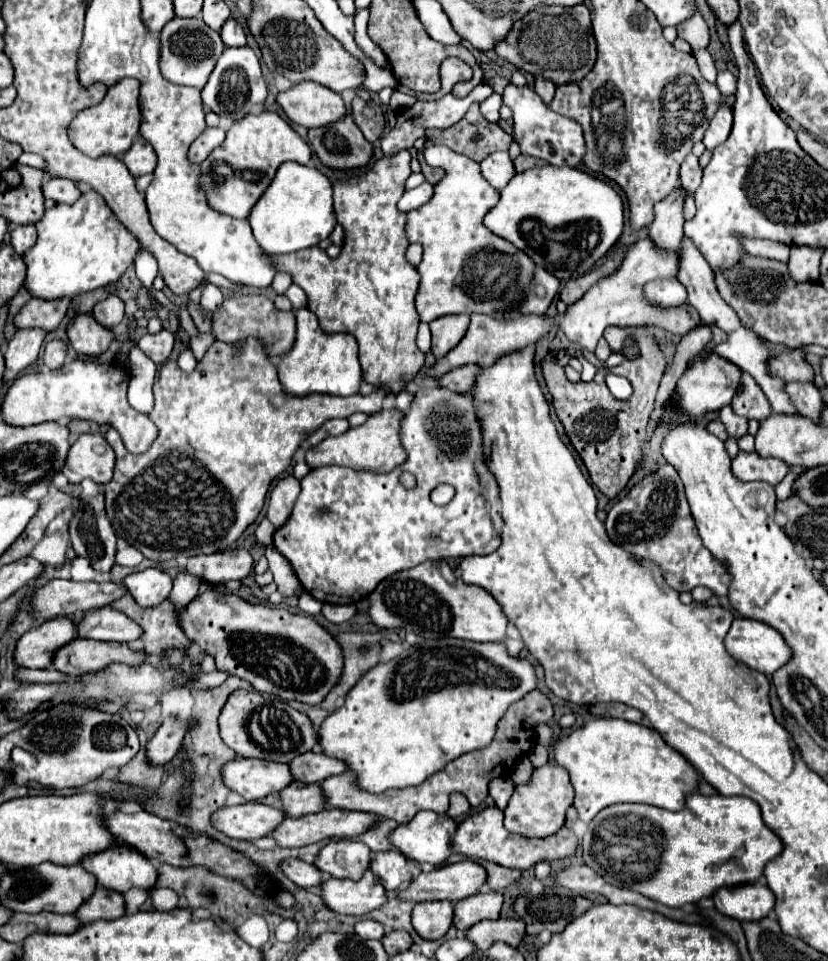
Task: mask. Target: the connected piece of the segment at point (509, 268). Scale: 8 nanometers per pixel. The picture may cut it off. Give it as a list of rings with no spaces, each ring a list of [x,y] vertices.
[[[427,145],[423,155],[429,165],[443,167],[445,177],[435,185],[435,193],[425,205],[407,213],[405,235],[409,243],[419,243],[423,247],[423,261],[419,263],[421,283],[415,297],[421,321],[429,323],[437,317],[453,313],[465,313],[465,315],[515,313],[517,307],[527,297],[527,291],[535,275],[535,263],[531,261],[531,257],[527,257],[527,253],[519,251],[513,243],[507,243],[507,239],[499,239],[499,235],[487,231],[487,227],[483,225],[483,217],[498,203],[500,193],[483,178],[479,163],[451,151],[445,145]]]

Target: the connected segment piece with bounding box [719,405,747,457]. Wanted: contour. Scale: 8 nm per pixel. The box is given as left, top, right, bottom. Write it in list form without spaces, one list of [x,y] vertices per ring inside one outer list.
[[[725,405],[725,407],[721,409],[721,417],[719,417],[719,419],[723,421],[723,425],[725,425],[727,433],[729,433],[729,439],[725,441],[727,451],[729,451],[729,455],[731,455],[731,457],[735,457],[735,455],[737,455],[737,451],[739,451],[737,441],[739,441],[739,437],[741,437],[741,435],[745,435],[745,433],[747,433],[747,419],[745,419],[745,417],[735,415],[735,413],[731,411],[731,407],[729,407],[729,405]]]

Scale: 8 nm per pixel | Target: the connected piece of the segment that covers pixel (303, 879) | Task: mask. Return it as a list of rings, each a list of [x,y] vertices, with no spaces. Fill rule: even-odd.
[[[285,859],[281,863],[281,869],[299,887],[309,889],[309,887],[319,887],[323,883],[323,873],[315,865],[309,865],[301,859]]]

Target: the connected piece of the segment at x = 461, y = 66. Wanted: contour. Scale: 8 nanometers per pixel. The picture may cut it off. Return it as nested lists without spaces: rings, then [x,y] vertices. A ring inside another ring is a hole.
[[[447,57],[441,65],[441,89],[437,93],[415,93],[415,91],[401,85],[397,87],[397,90],[416,96],[421,101],[432,101],[447,95],[455,83],[467,81],[467,79],[471,79],[471,67],[465,61],[461,61],[459,57]]]

